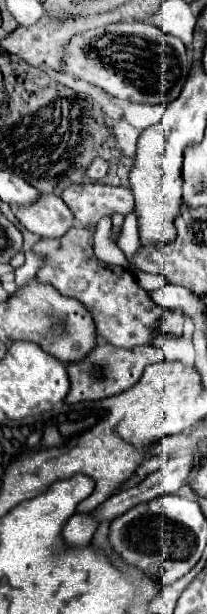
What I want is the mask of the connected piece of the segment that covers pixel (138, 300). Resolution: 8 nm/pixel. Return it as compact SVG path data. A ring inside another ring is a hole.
M73 226L67 236L49 240L43 238L35 244L35 252L47 254L47 262L37 272L37 280L51 284L63 296L79 300L91 314L101 338L119 348L135 346L153 346L153 340L159 336L159 320L165 322L167 334L181 338L185 316L177 310L165 310L157 306L149 294L137 284L133 272L123 266L111 266L101 262L93 252L93 230L83 226Z

